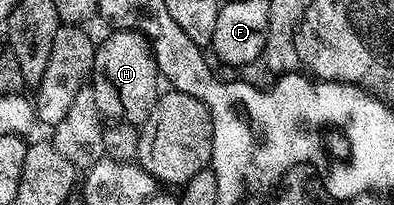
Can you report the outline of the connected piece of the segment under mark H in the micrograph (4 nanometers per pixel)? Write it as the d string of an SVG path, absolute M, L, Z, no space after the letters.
M116 29L111 33L113 35L99 40L90 86L94 89L94 98L98 101L101 115L112 121L139 125L146 121L162 87L156 59L152 55L152 45L139 31Z

